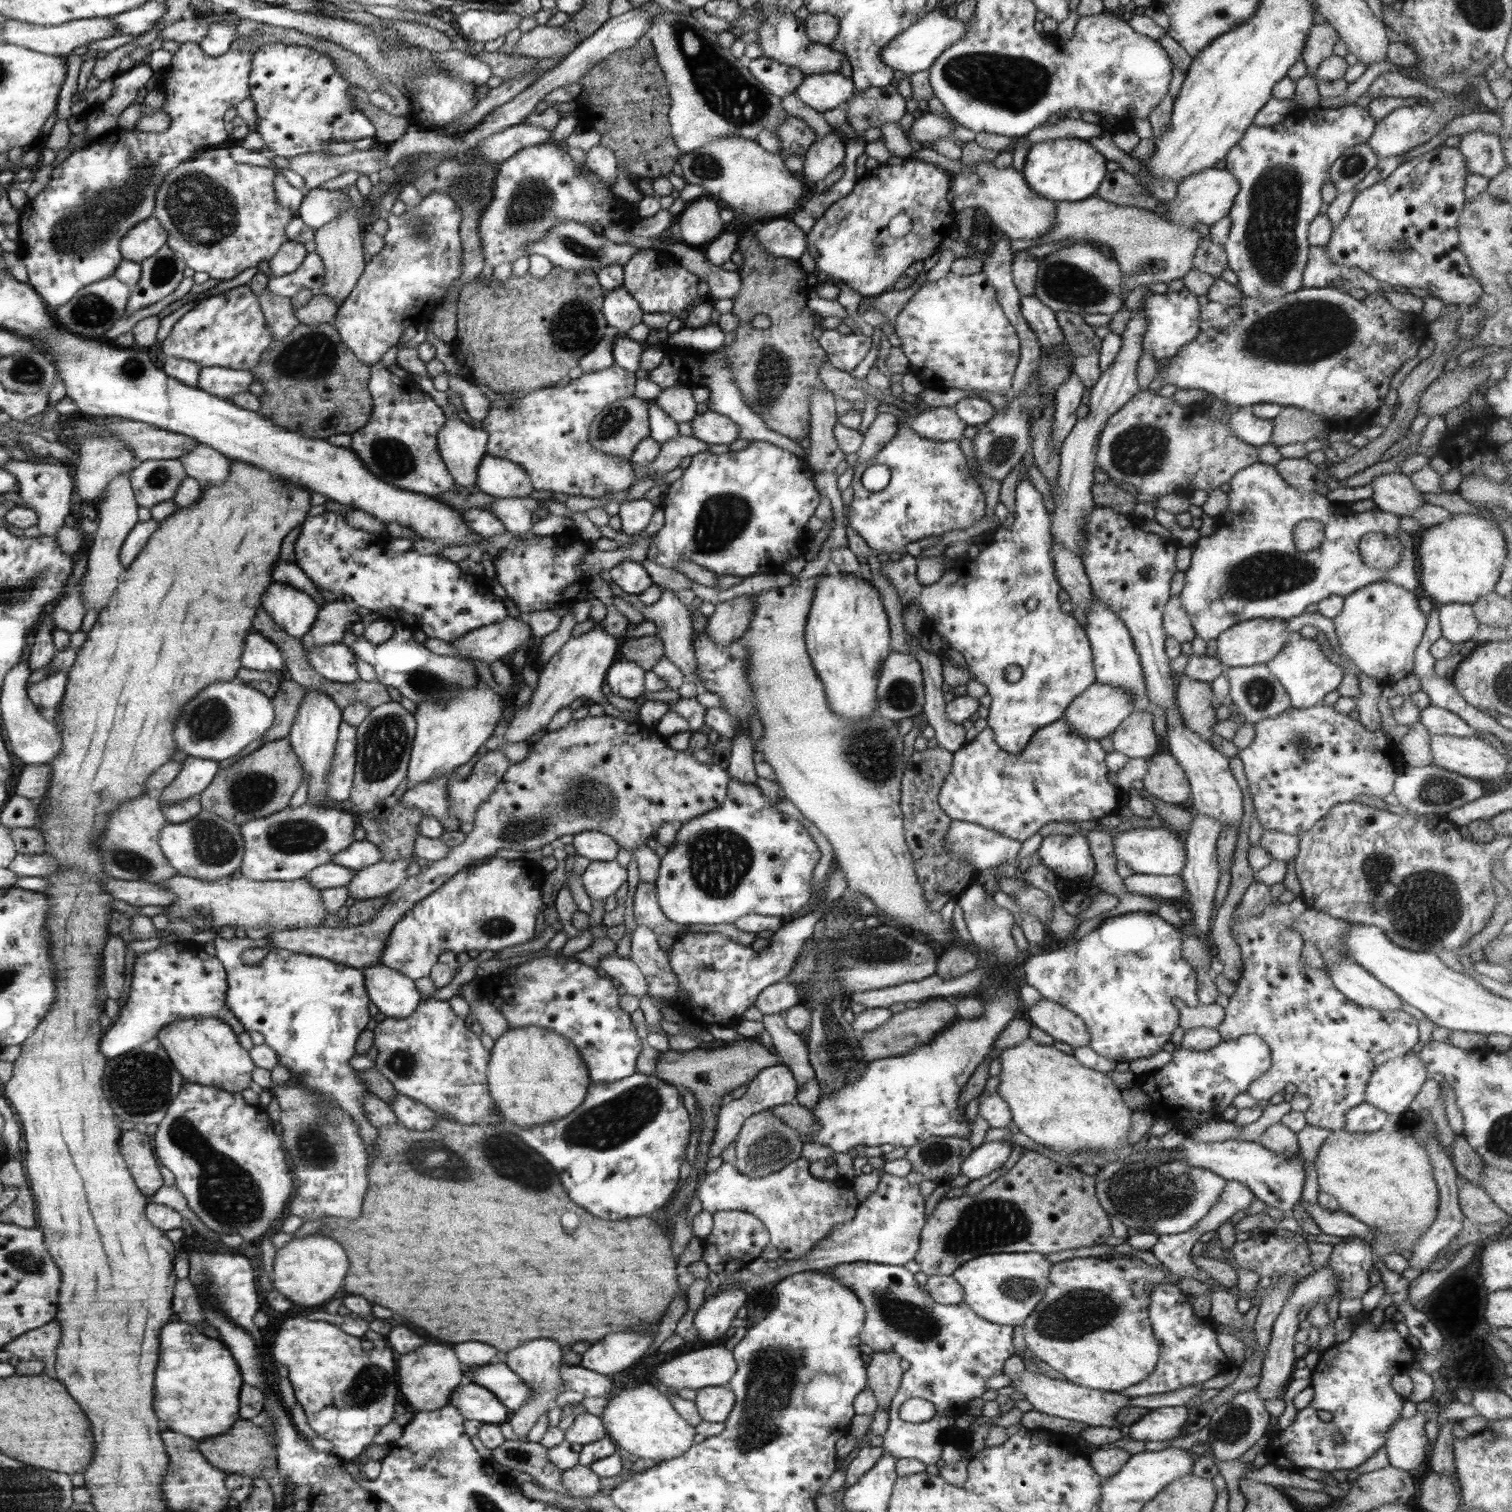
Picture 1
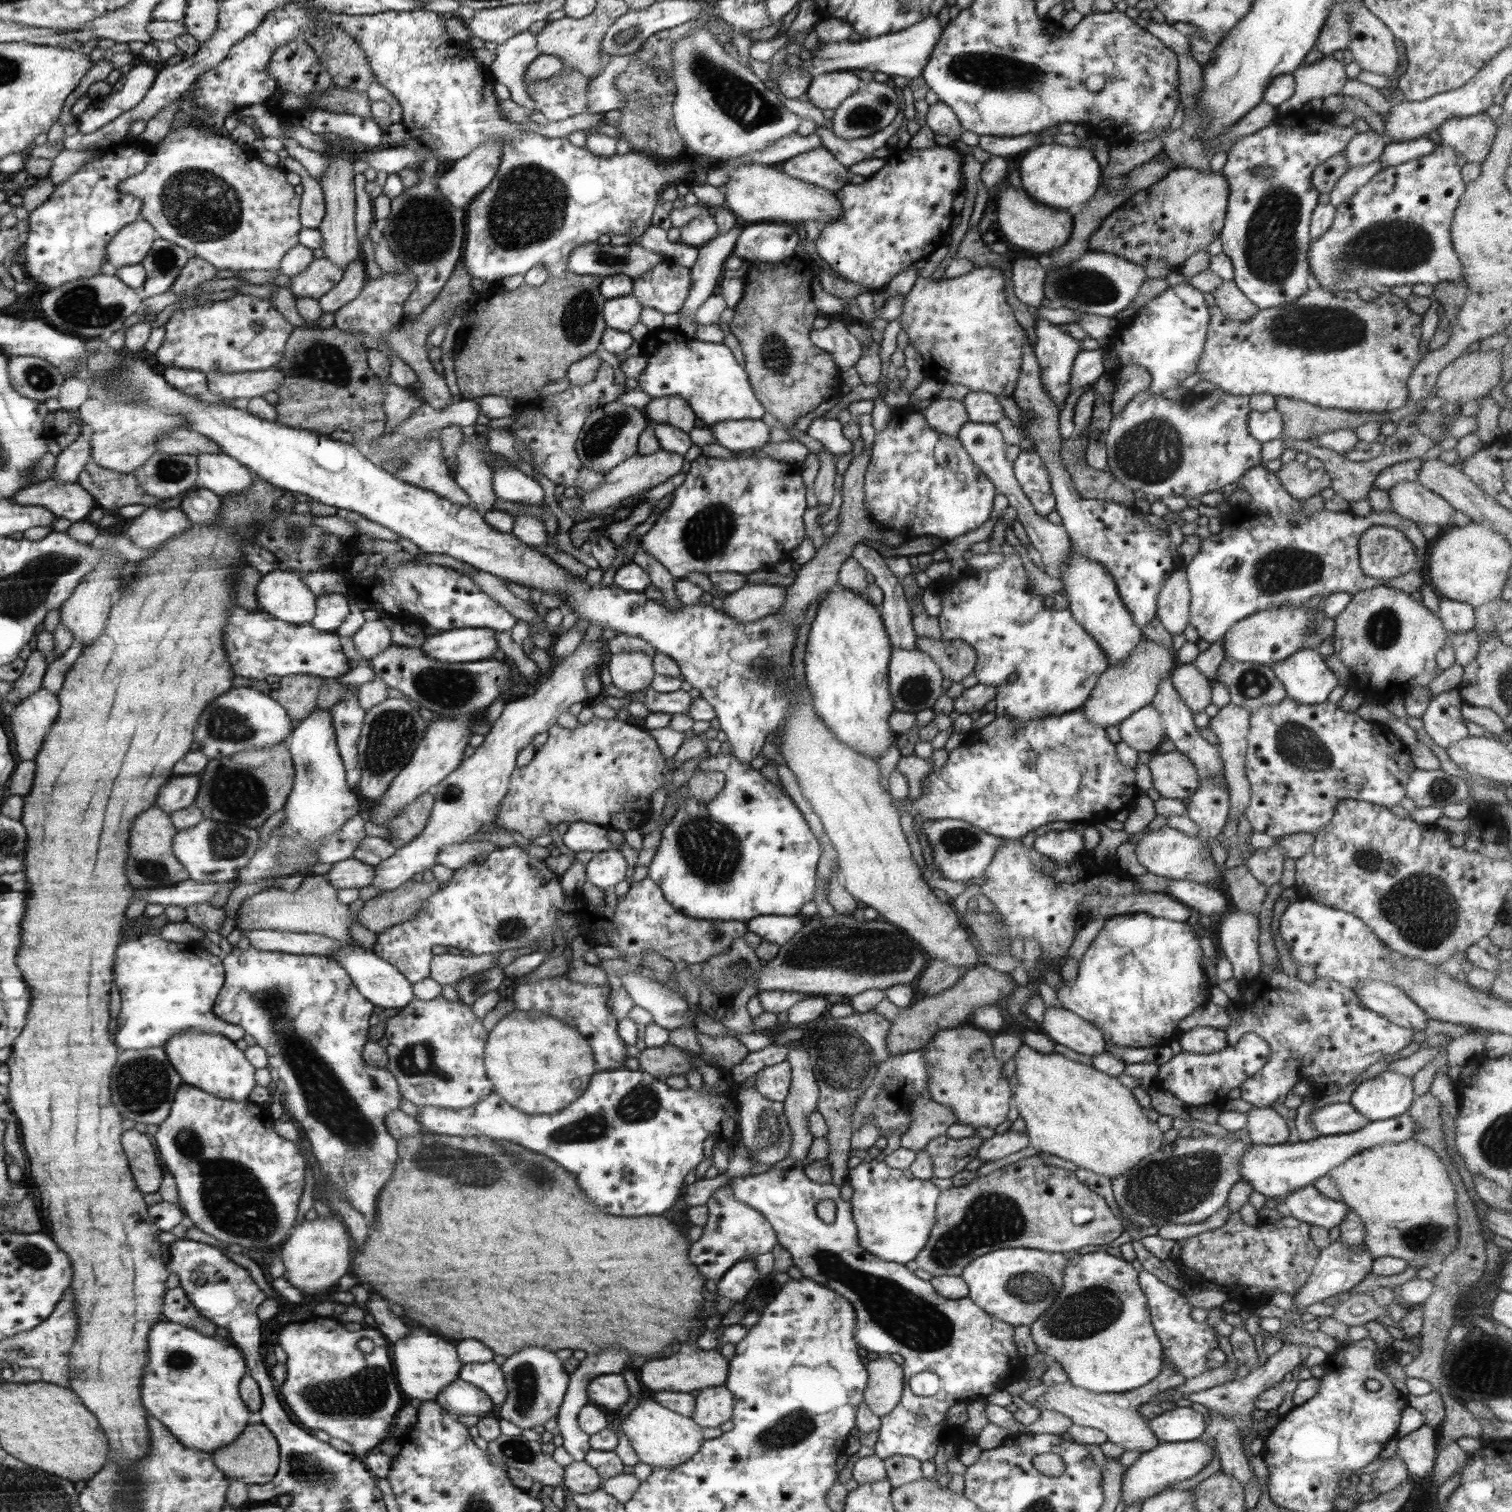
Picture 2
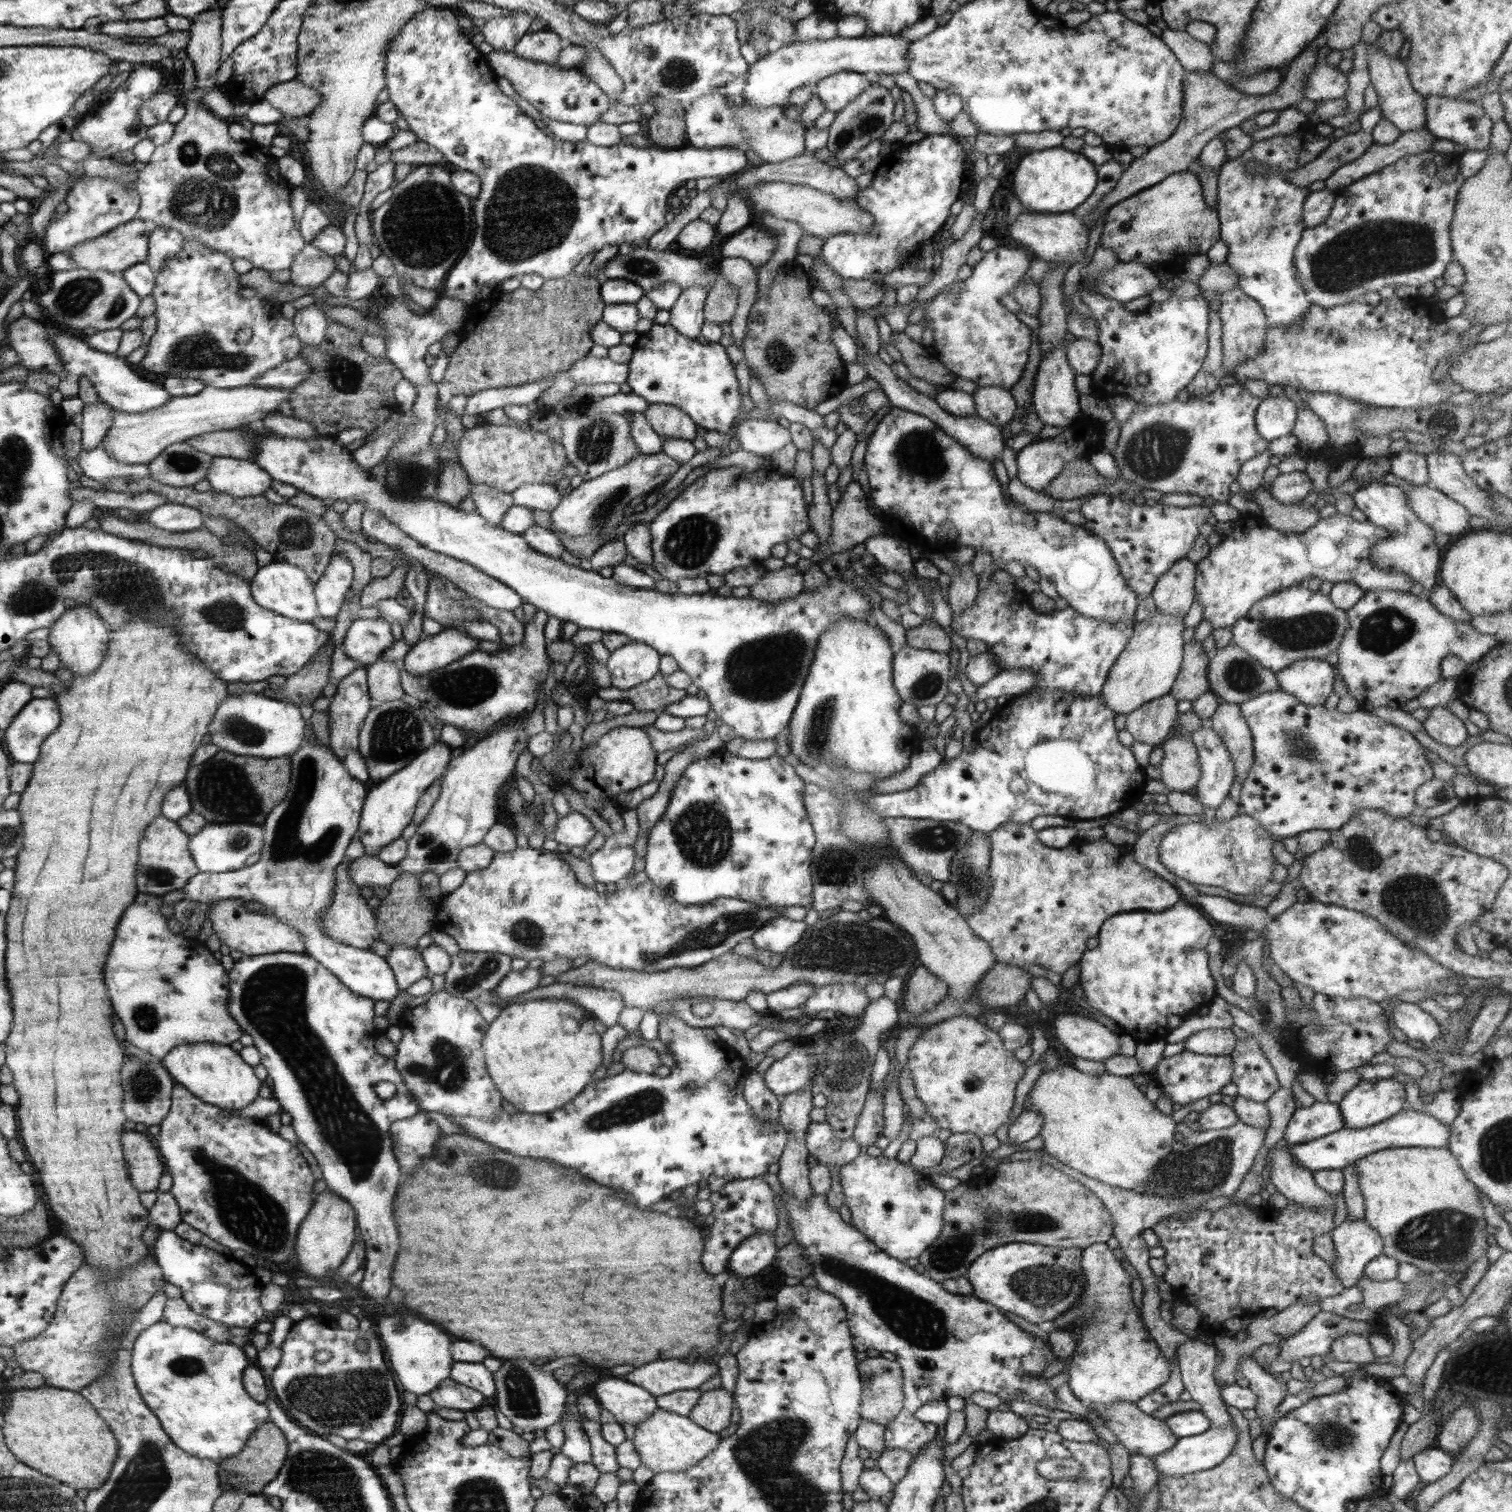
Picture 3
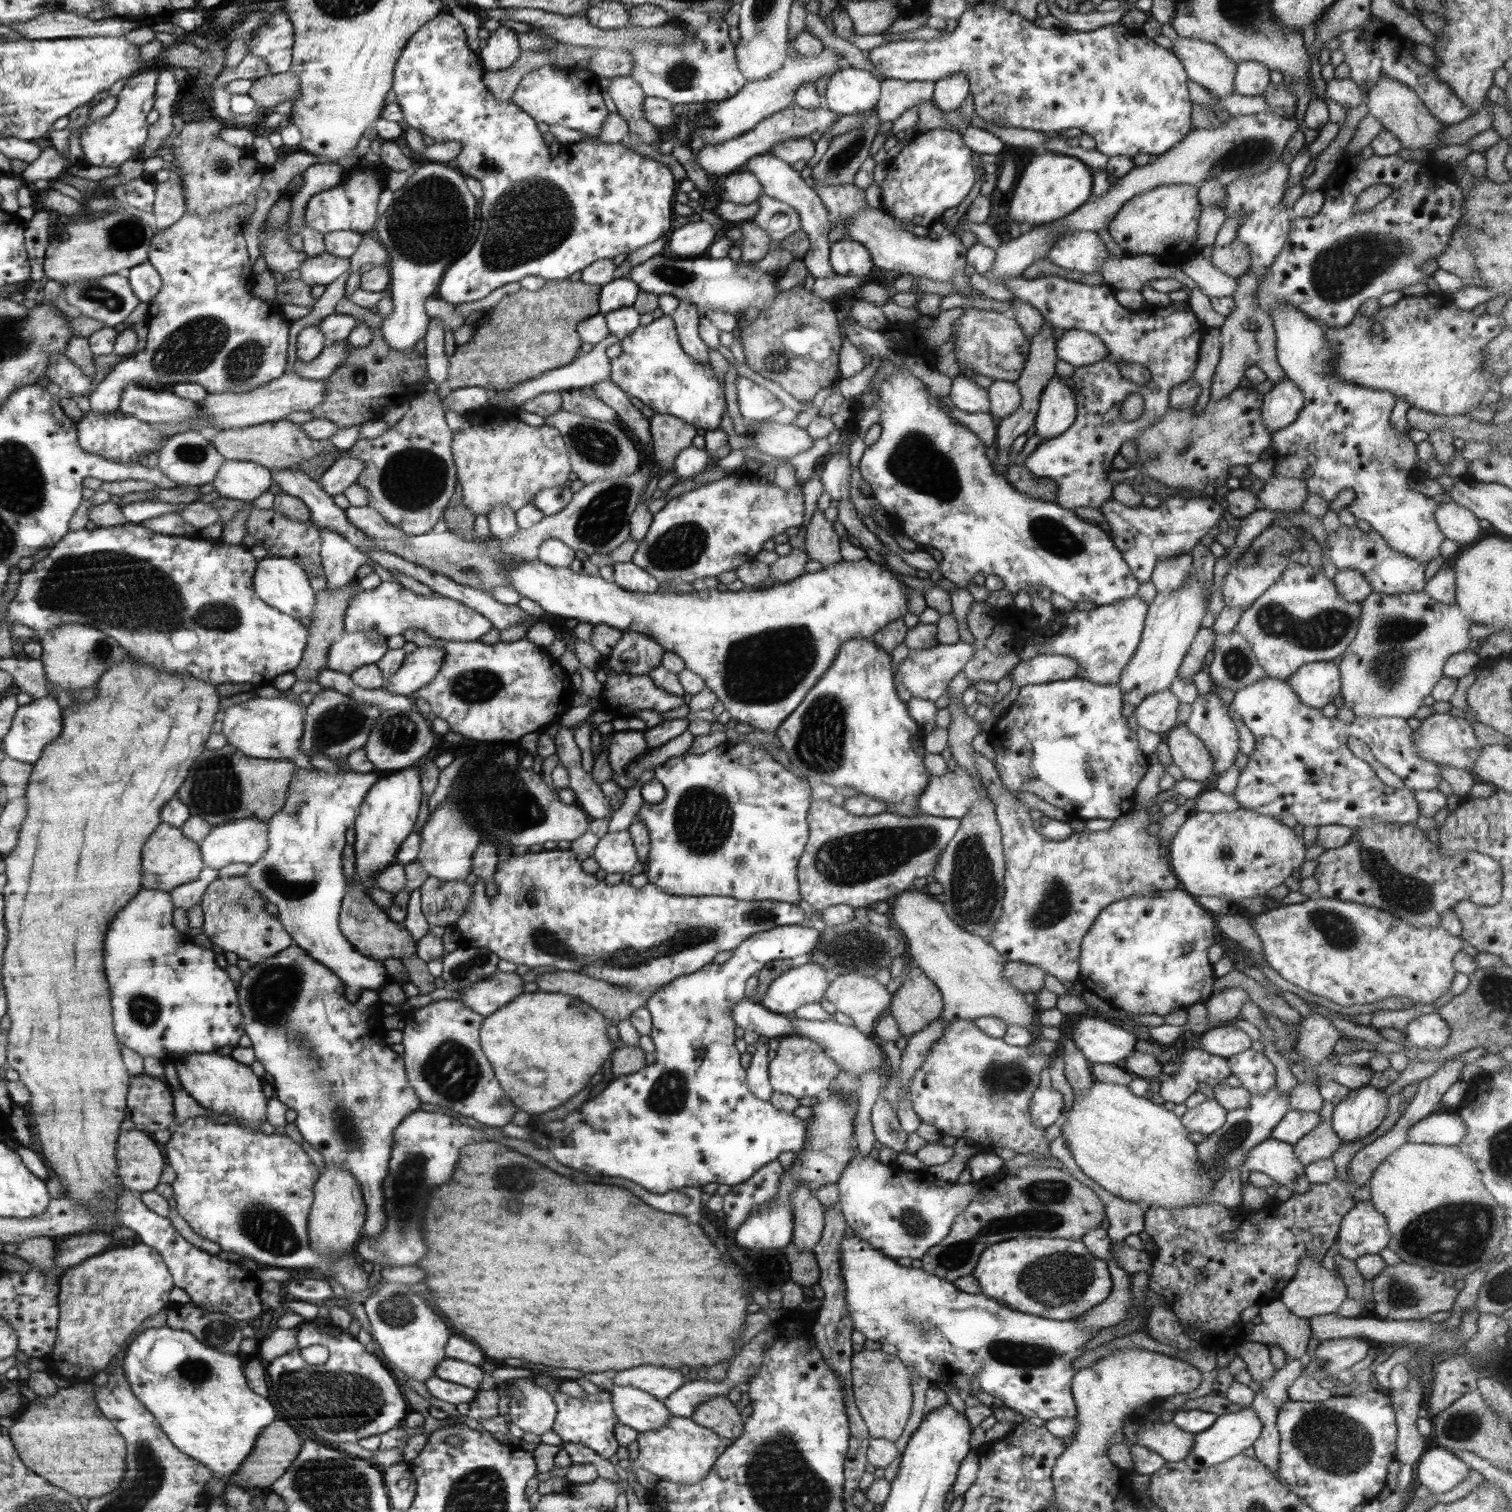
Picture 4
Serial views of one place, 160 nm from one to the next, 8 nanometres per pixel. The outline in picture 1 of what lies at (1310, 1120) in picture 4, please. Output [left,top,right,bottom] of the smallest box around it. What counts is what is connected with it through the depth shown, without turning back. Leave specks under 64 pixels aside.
[1344,1102,1388,1133]

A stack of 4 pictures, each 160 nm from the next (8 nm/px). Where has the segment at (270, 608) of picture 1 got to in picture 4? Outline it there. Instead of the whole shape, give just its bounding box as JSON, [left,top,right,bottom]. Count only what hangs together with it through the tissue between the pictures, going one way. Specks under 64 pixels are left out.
[253,556,318,620]

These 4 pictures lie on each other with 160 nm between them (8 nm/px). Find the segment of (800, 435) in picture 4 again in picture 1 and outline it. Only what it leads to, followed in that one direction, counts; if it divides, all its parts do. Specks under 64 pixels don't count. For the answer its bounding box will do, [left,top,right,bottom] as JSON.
[690,412,741,444]

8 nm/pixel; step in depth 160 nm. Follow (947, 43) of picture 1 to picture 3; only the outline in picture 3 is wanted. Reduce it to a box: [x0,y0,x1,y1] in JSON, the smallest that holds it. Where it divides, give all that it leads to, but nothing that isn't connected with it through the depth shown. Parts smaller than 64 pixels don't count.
[741,34,912,108]

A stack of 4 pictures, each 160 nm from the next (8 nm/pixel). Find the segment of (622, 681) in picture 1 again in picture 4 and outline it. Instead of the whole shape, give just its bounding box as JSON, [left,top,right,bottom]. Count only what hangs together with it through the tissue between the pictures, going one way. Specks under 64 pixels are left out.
[596,632,667,684]

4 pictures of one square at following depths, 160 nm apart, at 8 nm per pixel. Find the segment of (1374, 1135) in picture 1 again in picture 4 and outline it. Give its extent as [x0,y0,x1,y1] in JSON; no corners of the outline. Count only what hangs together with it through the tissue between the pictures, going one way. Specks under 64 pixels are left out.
[1368,1142,1505,1276]

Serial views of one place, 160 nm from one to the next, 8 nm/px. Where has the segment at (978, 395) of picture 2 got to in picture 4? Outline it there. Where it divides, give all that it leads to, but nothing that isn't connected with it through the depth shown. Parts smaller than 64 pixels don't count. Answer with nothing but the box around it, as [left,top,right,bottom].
[987,380,1022,421]

